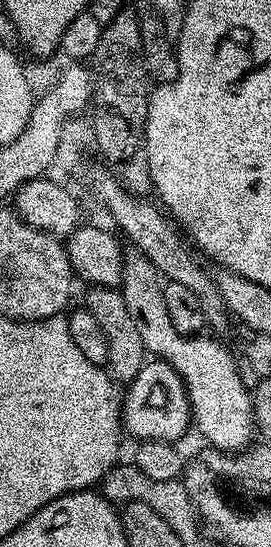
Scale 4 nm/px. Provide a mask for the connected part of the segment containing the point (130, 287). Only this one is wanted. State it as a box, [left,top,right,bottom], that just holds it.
[121,249,255,450]

